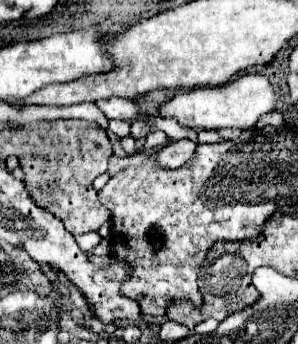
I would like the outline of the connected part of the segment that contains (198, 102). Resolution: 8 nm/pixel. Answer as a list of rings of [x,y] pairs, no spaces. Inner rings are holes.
[[[243,75],[231,83],[221,87],[197,87],[183,93],[177,93],[171,101],[167,101],[161,109],[161,117],[175,117],[181,125],[191,129],[223,129],[223,127],[237,127],[237,129],[253,129],[257,119],[265,113],[271,113],[279,99],[277,89],[267,79],[267,75]]]

